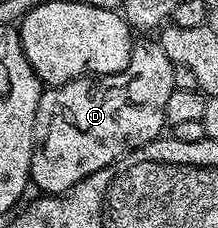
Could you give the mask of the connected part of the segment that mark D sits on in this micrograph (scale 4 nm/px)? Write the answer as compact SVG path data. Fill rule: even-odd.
M144 39L132 49L132 60L128 67L113 75L74 79L71 83L52 85L41 94L38 101L38 113L34 117L34 141L32 142L32 160L30 161L30 179L37 192L46 195L62 195L78 181L106 169L114 161L121 159L130 151L152 143L161 138L165 130L164 114L166 101L176 87L174 65L162 49L159 41L152 43Z

